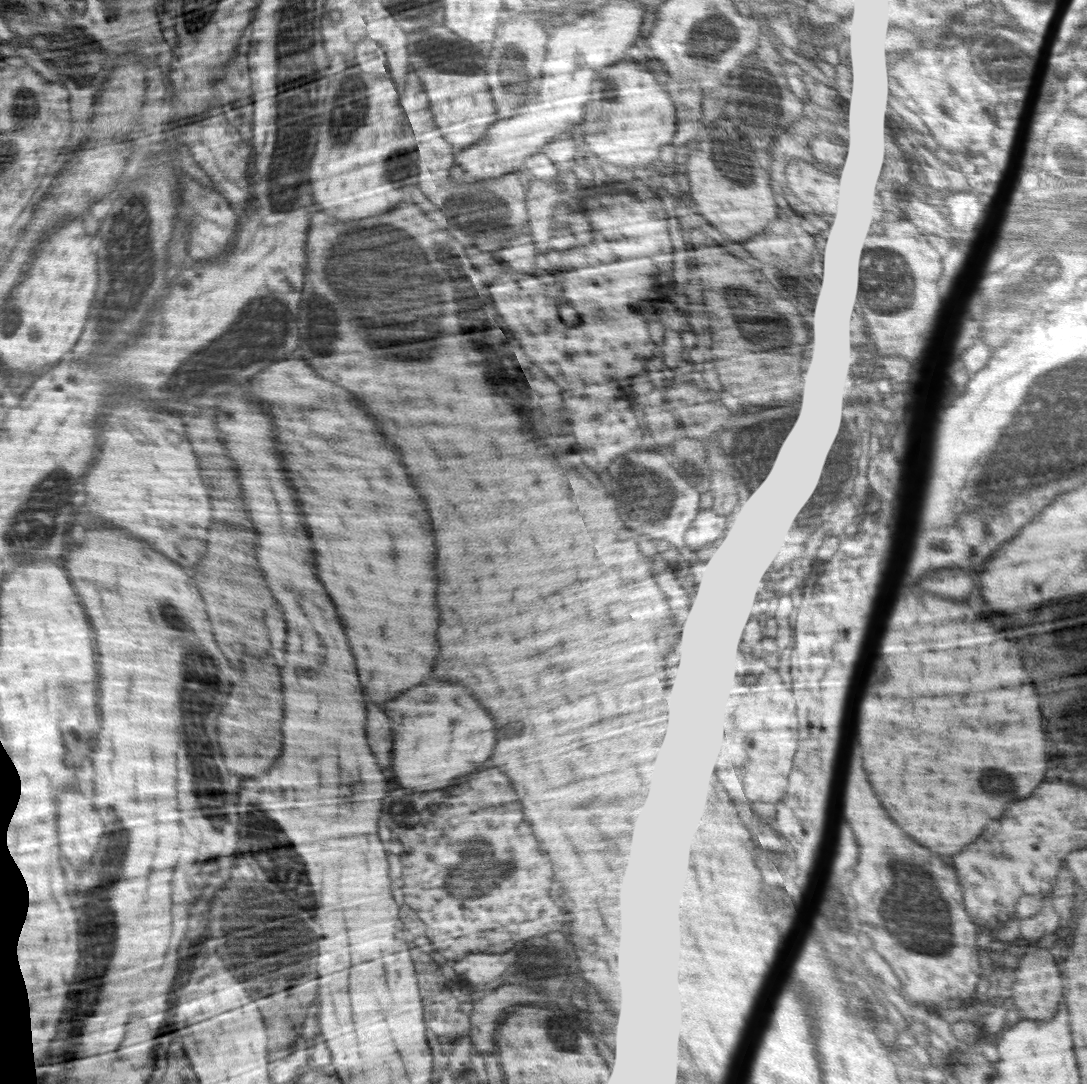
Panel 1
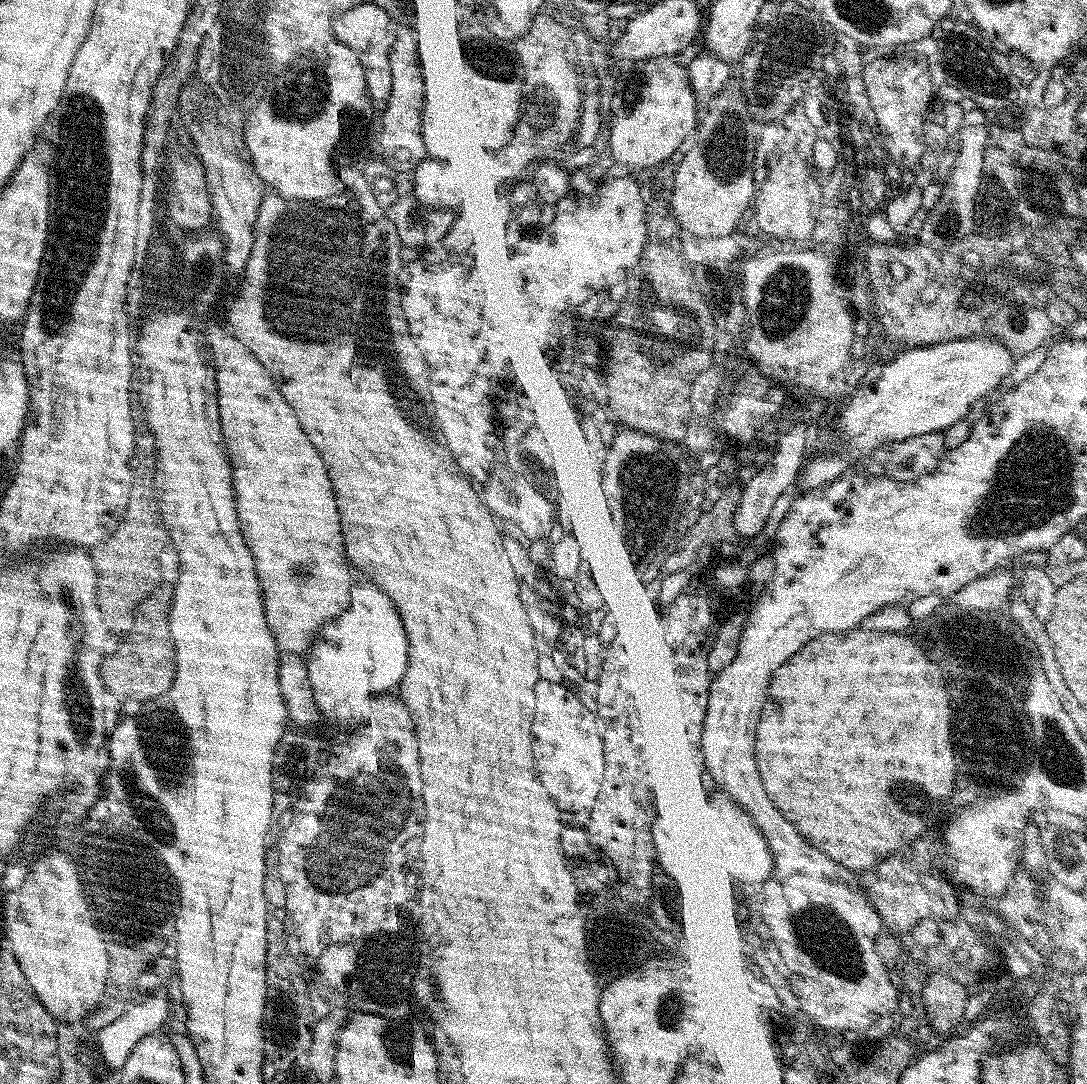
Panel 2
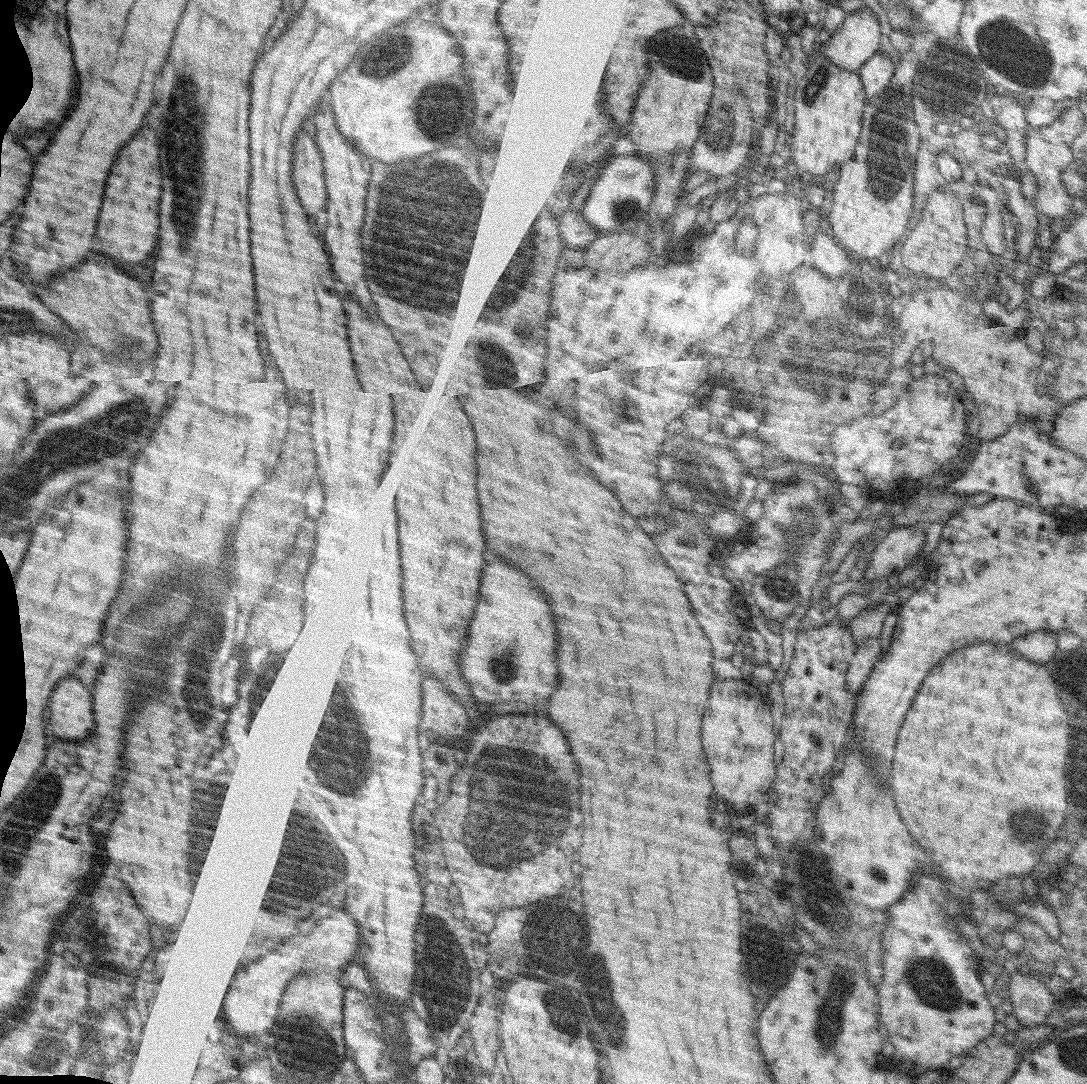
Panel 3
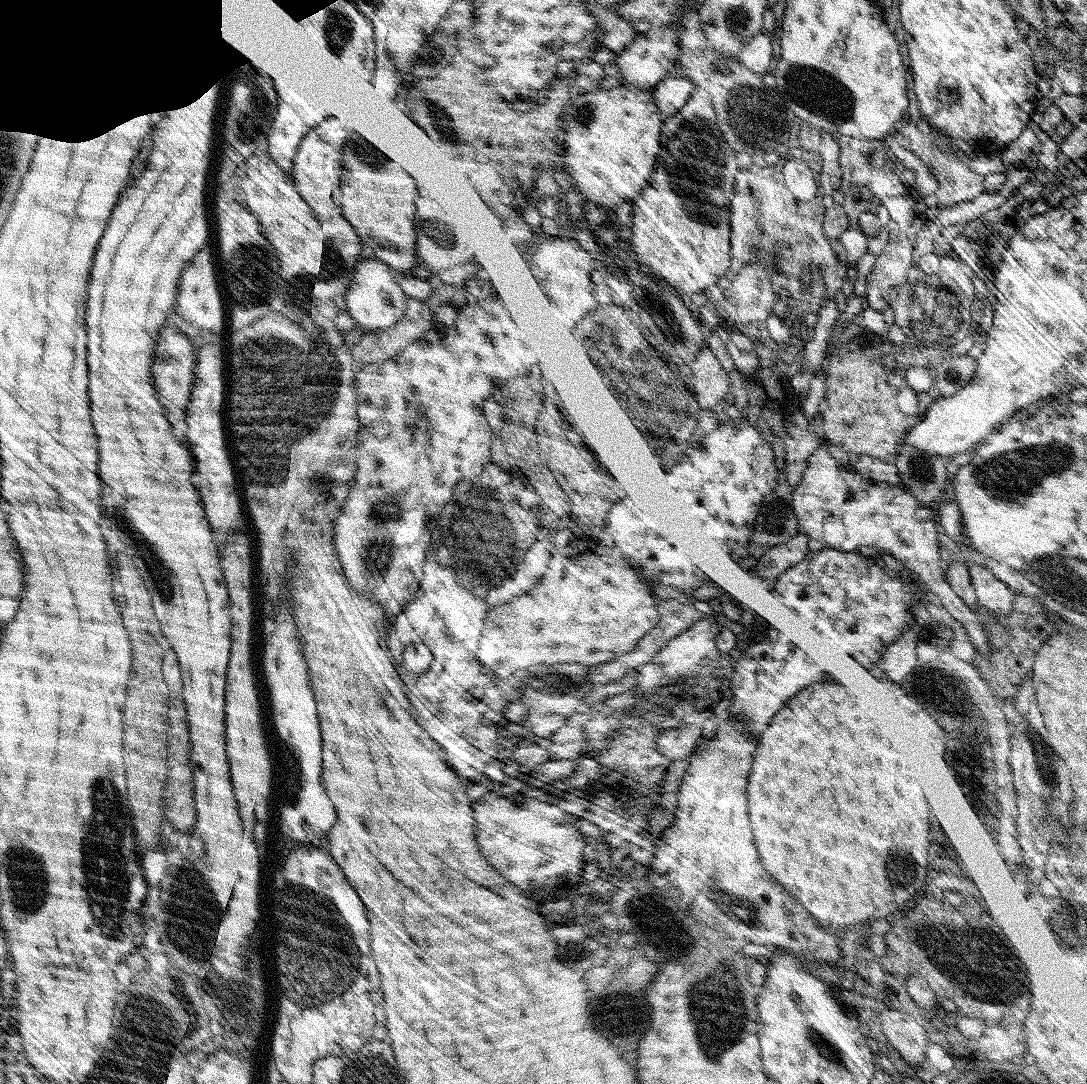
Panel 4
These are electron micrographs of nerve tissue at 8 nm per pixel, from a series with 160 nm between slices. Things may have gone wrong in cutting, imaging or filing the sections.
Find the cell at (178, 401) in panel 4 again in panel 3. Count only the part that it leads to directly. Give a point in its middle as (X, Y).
(309, 179)

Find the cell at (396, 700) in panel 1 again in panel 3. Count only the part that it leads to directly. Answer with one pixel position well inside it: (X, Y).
(510, 662)

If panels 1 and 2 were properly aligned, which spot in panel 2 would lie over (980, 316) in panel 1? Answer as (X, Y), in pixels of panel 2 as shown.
(952, 390)

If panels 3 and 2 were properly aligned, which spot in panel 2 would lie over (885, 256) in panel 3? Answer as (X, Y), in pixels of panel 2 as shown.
(734, 218)

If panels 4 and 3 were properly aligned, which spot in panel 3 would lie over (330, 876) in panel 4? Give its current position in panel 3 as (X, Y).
(554, 739)

